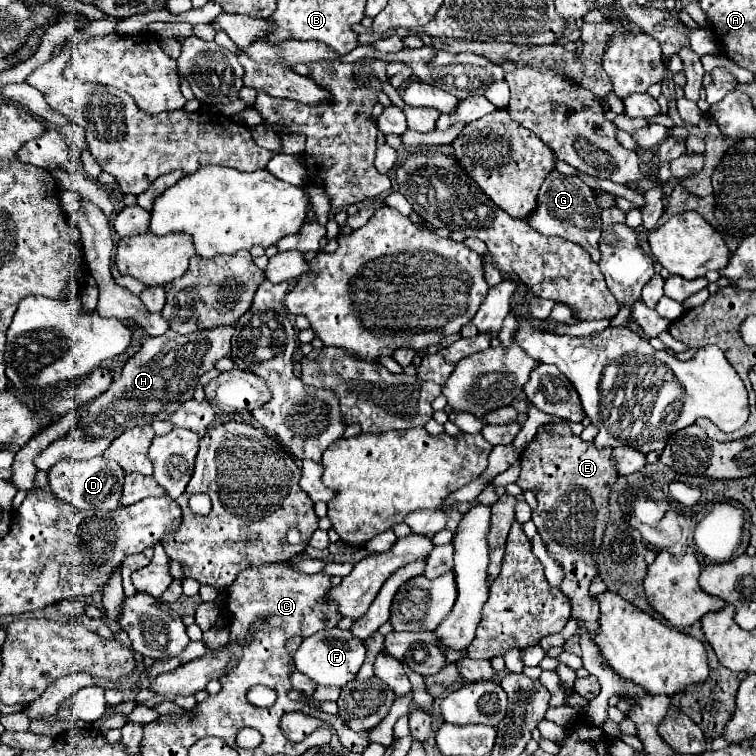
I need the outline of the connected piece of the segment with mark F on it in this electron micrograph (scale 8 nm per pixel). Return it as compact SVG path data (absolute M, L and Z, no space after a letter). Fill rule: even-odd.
M326 629L318 631L312 637L306 637L298 651L294 653L294 665L300 673L308 675L312 681L318 685L326 687L344 687L350 683L356 675L360 665L364 663L364 643L352 635L352 631L342 631L342 629Z

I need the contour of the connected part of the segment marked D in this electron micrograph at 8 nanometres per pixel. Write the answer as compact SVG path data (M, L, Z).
M94 457L88 461L74 461L66 459L62 463L56 463L48 471L50 491L56 499L70 503L78 511L86 509L102 509L102 511L114 511L120 507L120 493L124 483L124 471L118 463L108 461L104 457Z

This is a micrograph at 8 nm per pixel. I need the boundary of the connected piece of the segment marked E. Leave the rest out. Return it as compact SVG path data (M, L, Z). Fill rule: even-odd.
M546 423L538 427L534 439L520 455L522 473L518 485L532 489L538 507L532 511L532 521L546 545L546 551L564 569L560 591L570 599L572 619L590 633L590 641L598 635L598 603L590 597L588 587L596 577L596 557L602 543L604 527L608 521L608 493L616 481L618 471L612 463L612 451L598 449L594 443L586 443L576 437L568 423Z

